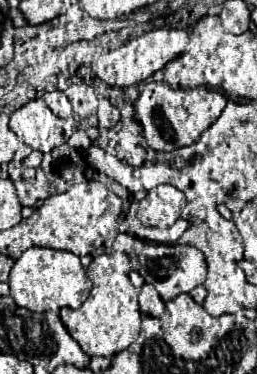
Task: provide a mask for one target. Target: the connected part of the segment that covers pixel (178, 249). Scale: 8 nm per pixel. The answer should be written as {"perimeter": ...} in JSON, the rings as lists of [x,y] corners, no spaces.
{"perimeter":[[[118,234],[118,238],[114,240],[114,248],[132,248],[132,254],[138,258],[140,274],[142,268],[146,268],[142,276],[148,284],[152,284],[158,290],[158,294],[162,294],[162,300],[172,300],[178,294],[186,294],[196,286],[204,284],[206,280],[204,254],[186,244],[154,244],[154,242],[138,240],[132,234]]]}

